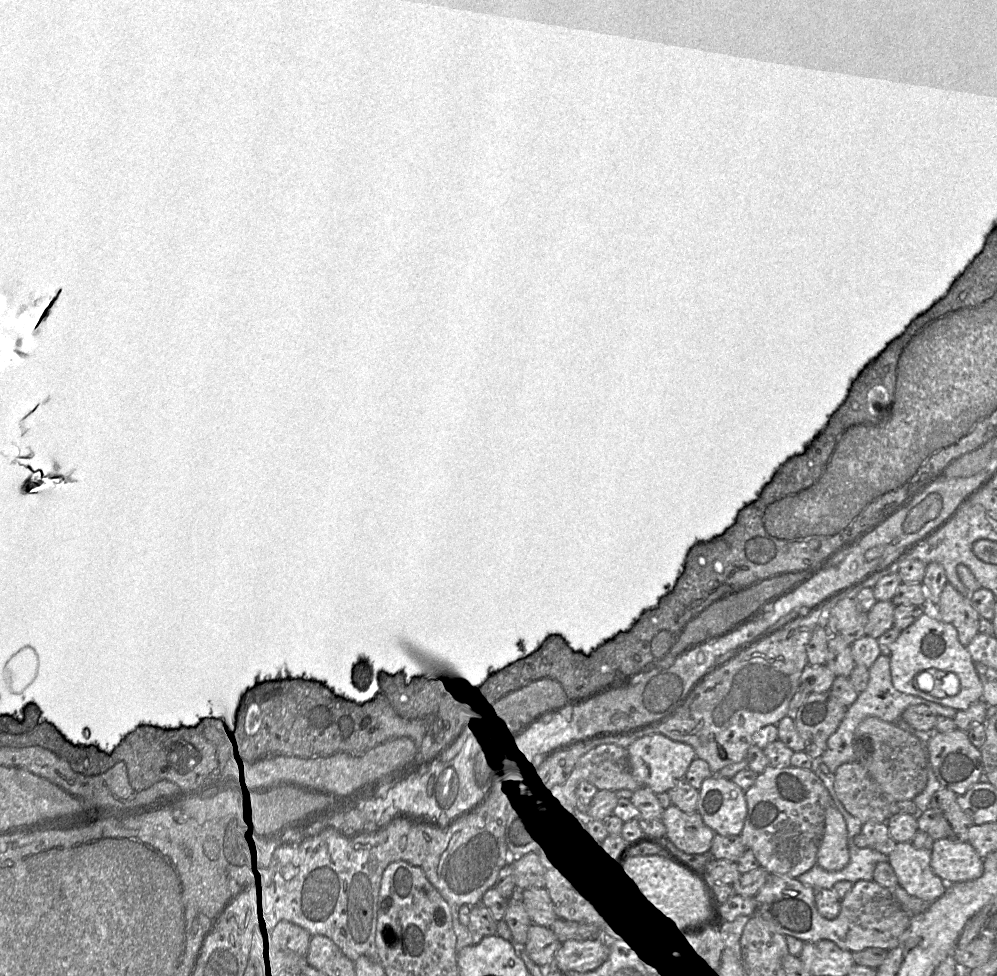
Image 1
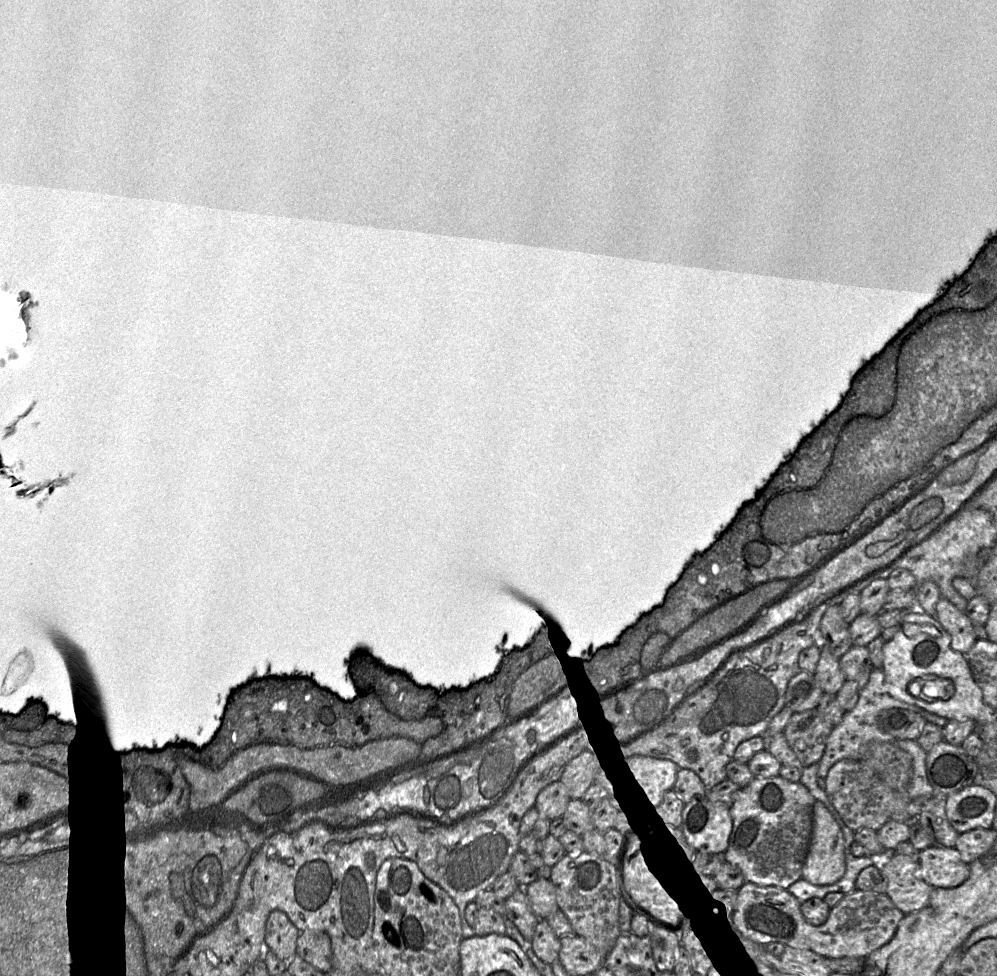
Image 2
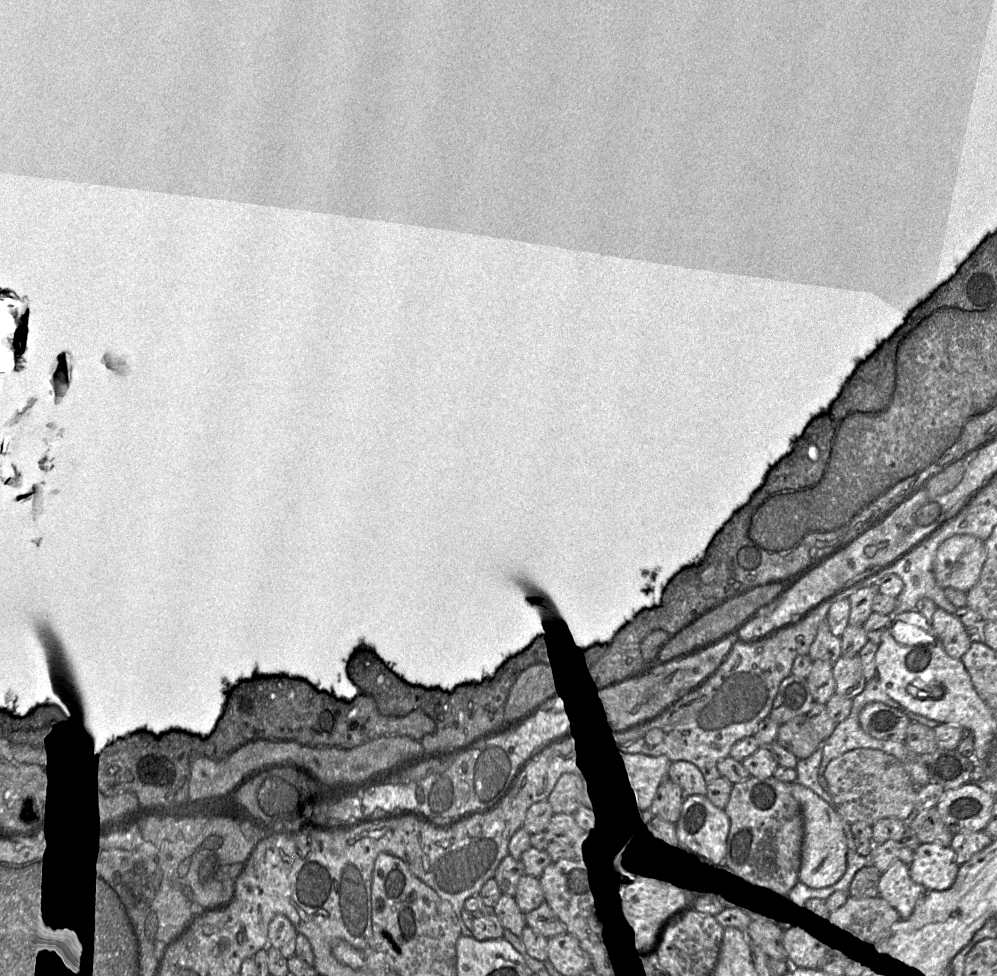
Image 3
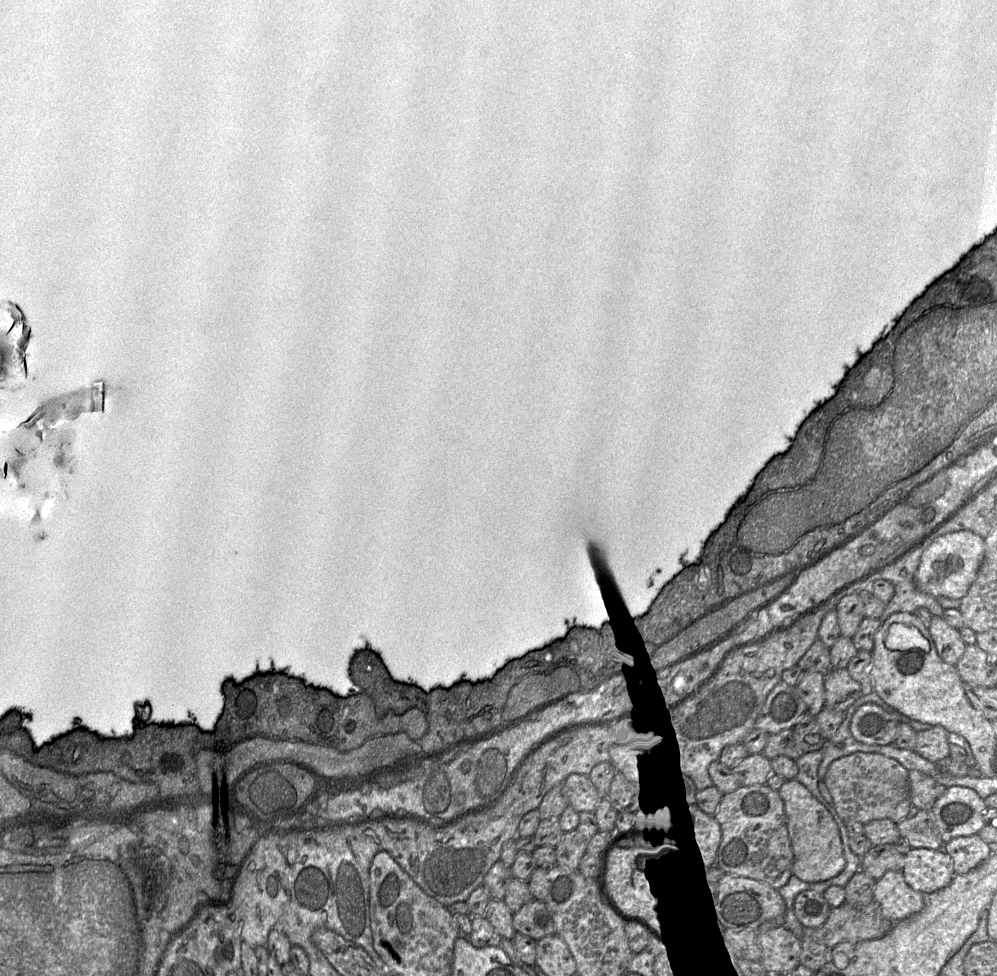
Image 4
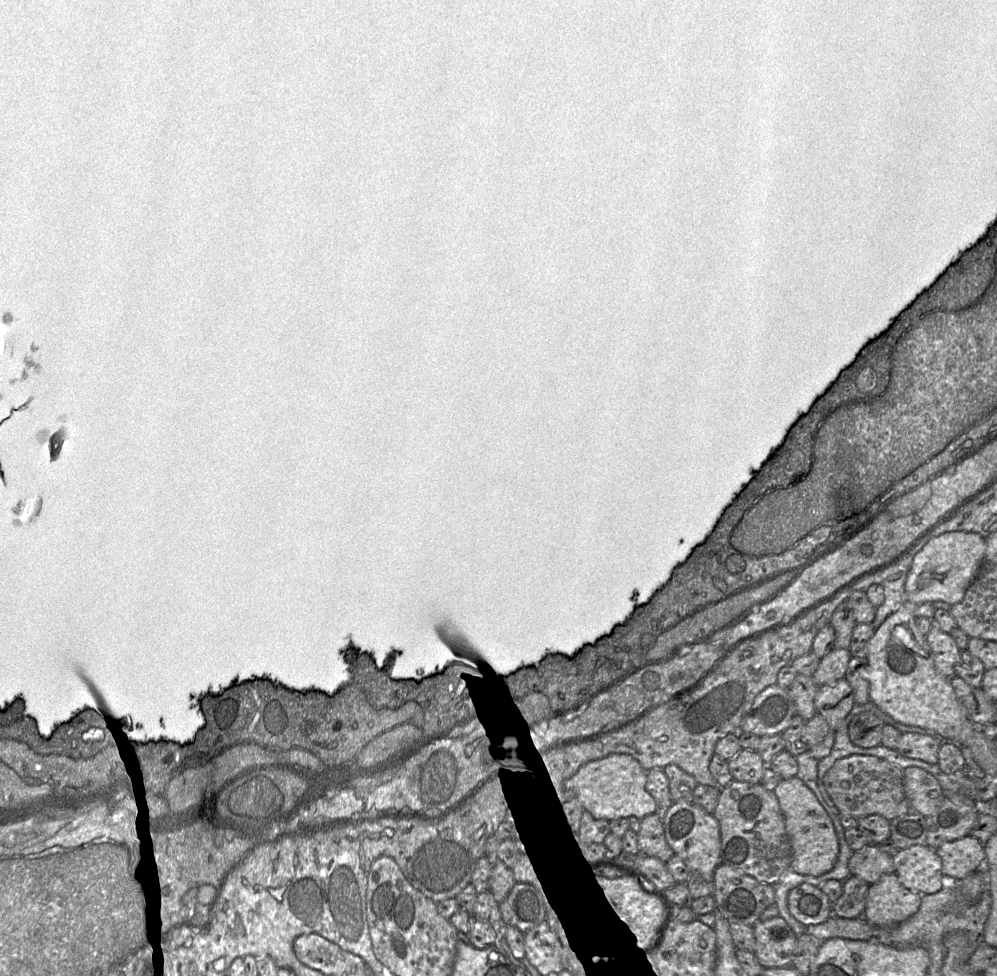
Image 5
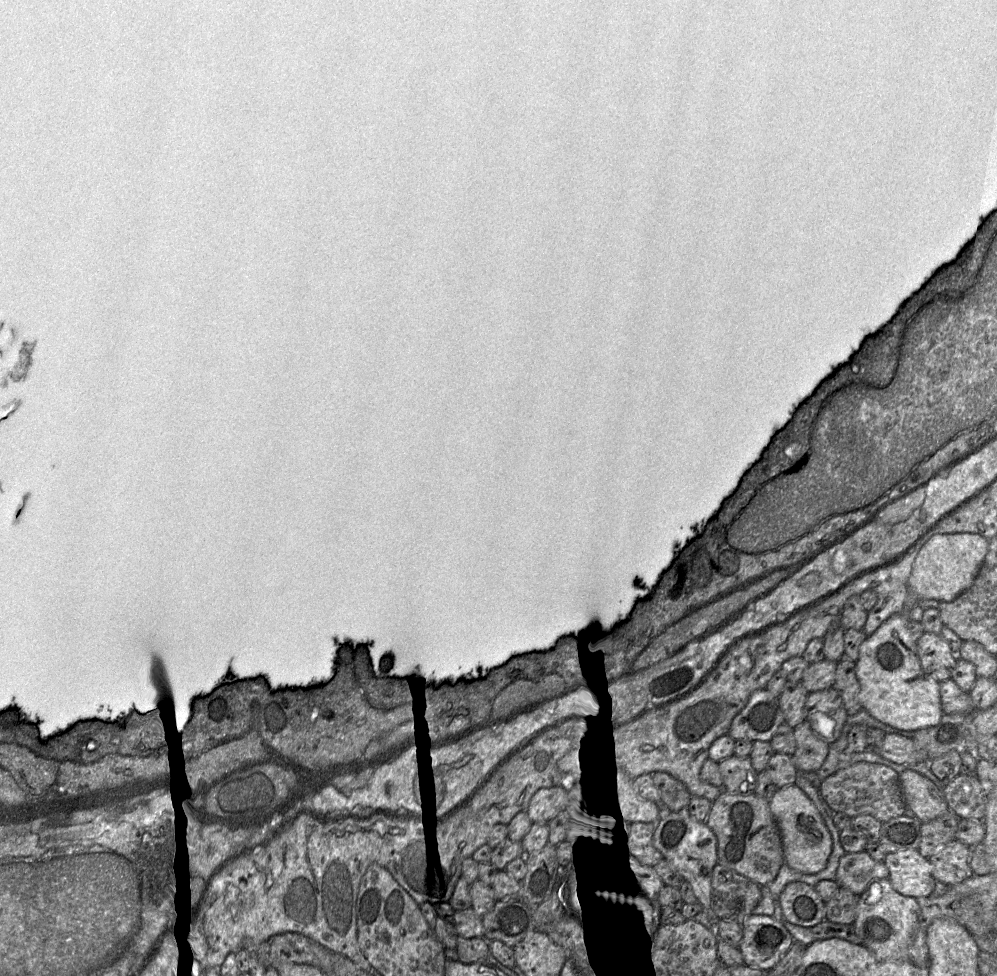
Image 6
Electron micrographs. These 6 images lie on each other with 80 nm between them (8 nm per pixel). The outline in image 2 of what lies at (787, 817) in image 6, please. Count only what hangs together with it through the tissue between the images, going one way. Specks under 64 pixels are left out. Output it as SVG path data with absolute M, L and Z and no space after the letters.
M815 801L812 809L812 834L802 876L813 884L831 884L843 876L847 867L847 846L837 817L825 804Z

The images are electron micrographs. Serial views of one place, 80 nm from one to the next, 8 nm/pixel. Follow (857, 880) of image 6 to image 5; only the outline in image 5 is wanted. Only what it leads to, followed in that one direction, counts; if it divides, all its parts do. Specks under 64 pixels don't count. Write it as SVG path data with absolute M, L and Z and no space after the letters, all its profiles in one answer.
M870 844L852 854L848 862L850 875L858 877L869 885L881 876L894 872L893 854L883 850L881 845Z

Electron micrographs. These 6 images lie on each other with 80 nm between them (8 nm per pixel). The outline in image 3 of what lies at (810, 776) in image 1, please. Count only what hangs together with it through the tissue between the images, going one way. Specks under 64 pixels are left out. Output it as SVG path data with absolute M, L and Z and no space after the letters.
M749 777L733 784L724 810L730 820L728 856L745 872L796 885L801 862L803 821L799 804L792 794L791 784L773 777Z

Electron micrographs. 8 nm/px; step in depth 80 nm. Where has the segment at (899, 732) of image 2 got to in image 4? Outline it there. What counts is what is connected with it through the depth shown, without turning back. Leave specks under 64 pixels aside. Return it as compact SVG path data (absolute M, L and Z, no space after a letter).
M864 703L852 719L854 735L871 743L893 743L896 727L901 725L898 718L877 703Z

